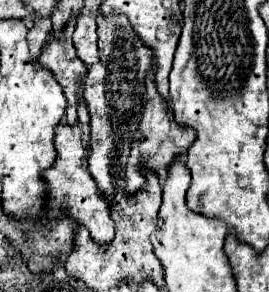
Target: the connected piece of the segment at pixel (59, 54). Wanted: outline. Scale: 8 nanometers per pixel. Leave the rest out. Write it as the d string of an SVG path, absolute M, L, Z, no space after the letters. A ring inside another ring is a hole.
M69 20L65 32L55 38L49 36L47 46L43 48L43 54L39 56L39 62L43 68L51 70L55 80L63 86L63 92L67 96L67 124L75 126L77 124L77 108L79 108L79 94L85 90L85 78L87 78L87 68L85 64L77 58L75 46L71 42L75 30L75 20Z

